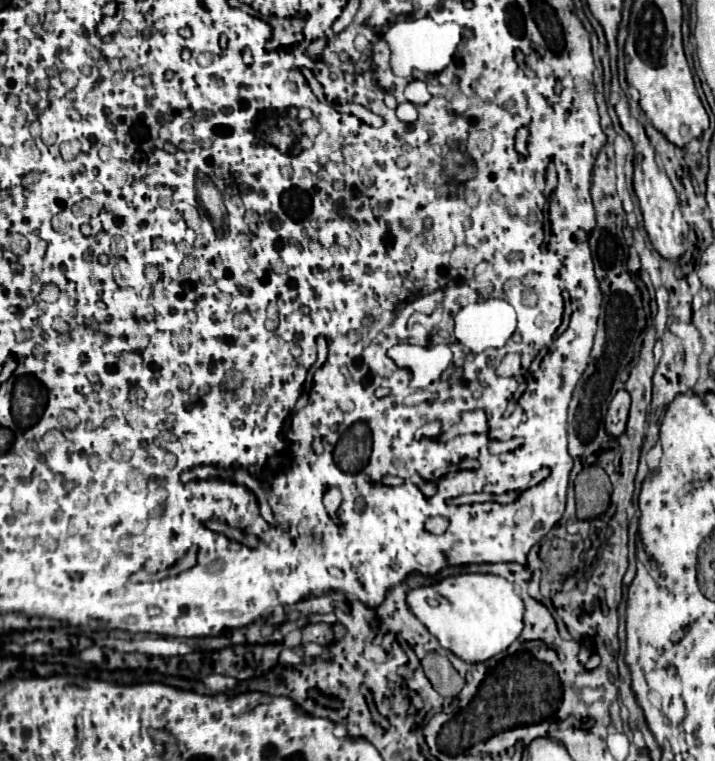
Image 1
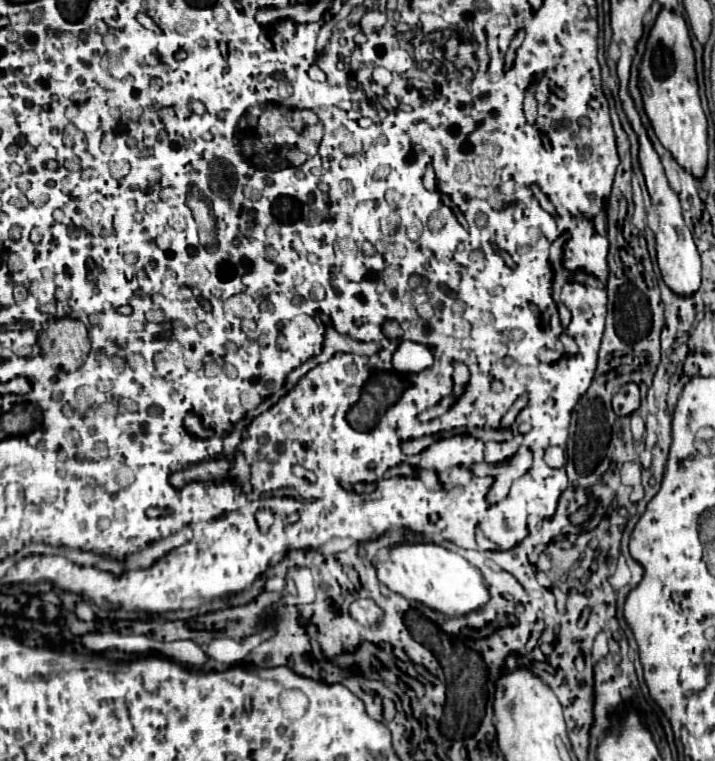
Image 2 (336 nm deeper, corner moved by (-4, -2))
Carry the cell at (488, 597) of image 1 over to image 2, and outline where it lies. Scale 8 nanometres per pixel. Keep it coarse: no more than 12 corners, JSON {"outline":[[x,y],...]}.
{"outline":[[432,542],[388,548],[378,580],[446,616],[490,598],[478,568]]}

